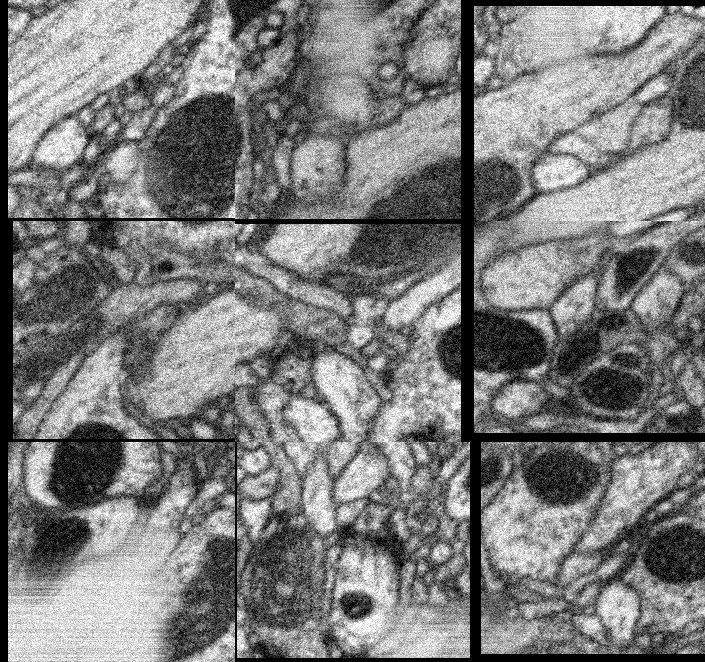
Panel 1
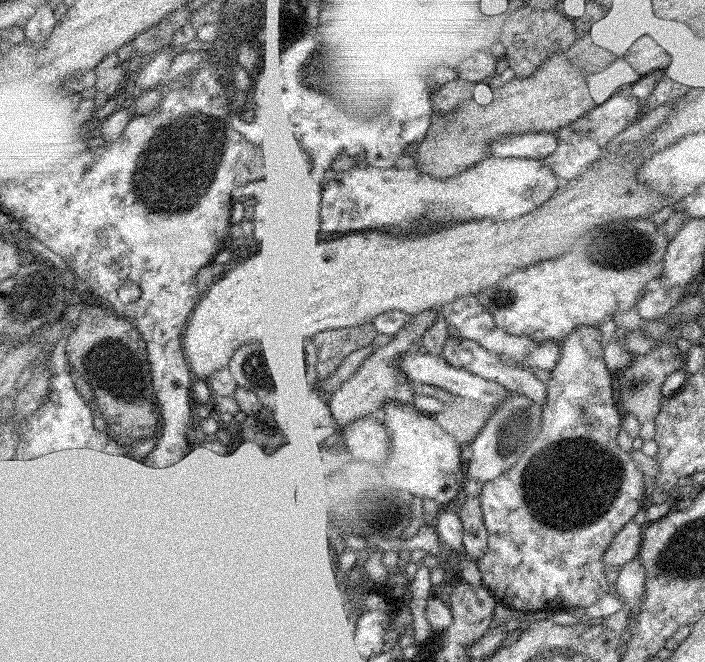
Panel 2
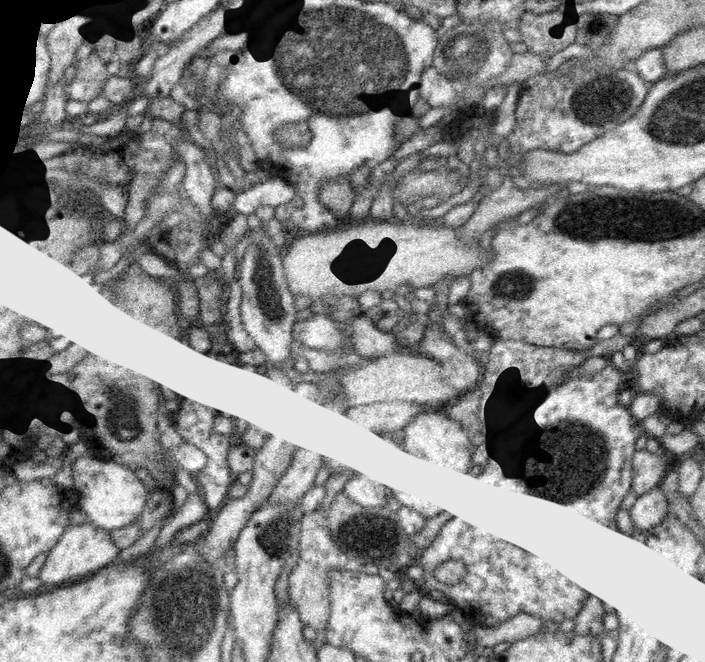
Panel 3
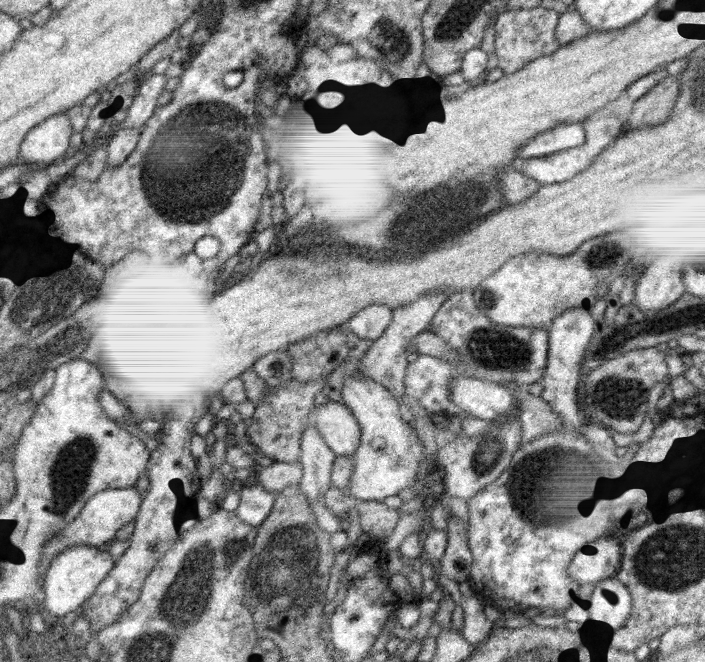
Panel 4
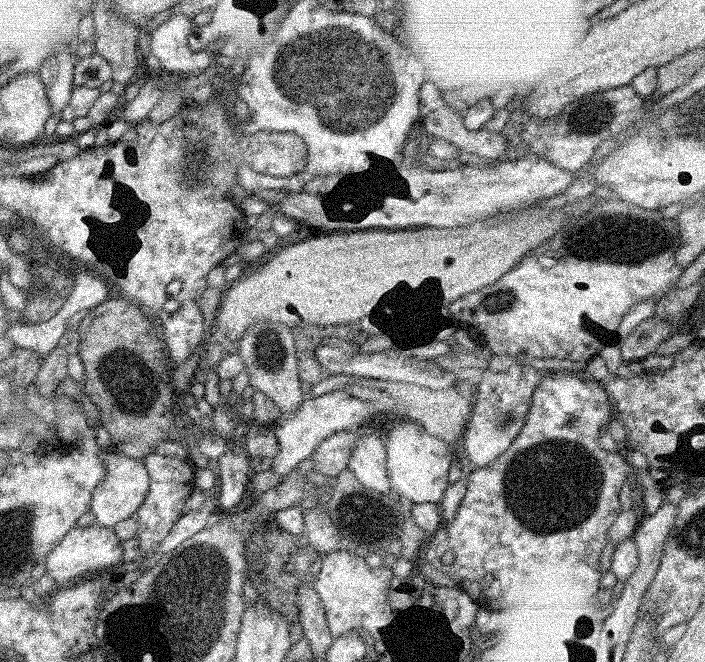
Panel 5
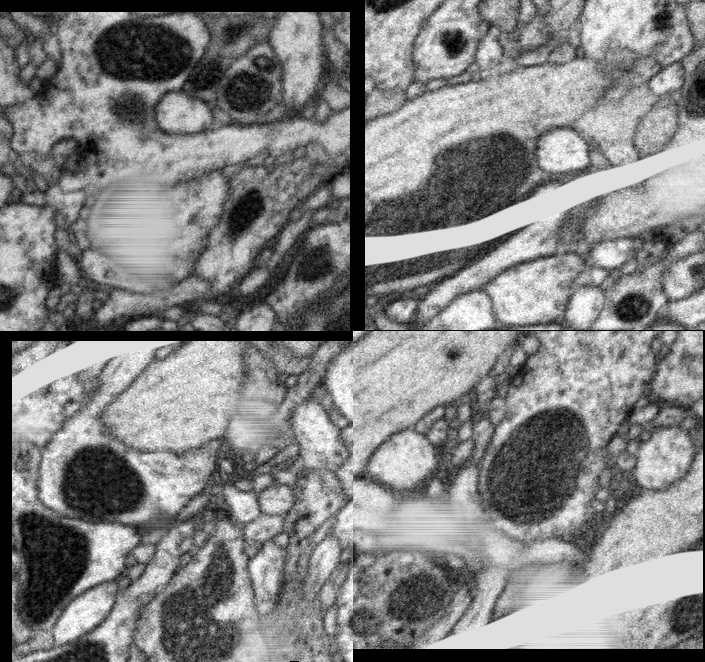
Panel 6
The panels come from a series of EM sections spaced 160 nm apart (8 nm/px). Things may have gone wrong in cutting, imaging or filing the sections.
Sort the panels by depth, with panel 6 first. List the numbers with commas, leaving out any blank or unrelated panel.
6, 1, 4, 2, 5, 3

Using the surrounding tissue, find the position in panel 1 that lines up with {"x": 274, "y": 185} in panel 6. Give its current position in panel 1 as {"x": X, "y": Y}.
{"x": 635, "y": 479}

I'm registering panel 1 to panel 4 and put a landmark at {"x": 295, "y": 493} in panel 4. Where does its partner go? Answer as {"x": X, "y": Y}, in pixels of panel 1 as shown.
{"x": 296, "y": 489}

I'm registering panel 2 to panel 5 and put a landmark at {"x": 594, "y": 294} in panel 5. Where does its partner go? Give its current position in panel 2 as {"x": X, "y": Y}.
{"x": 605, "y": 293}

